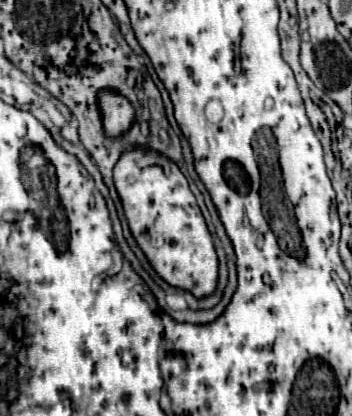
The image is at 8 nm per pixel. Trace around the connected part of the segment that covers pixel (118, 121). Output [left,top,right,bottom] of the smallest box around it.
[98,91,136,139]

